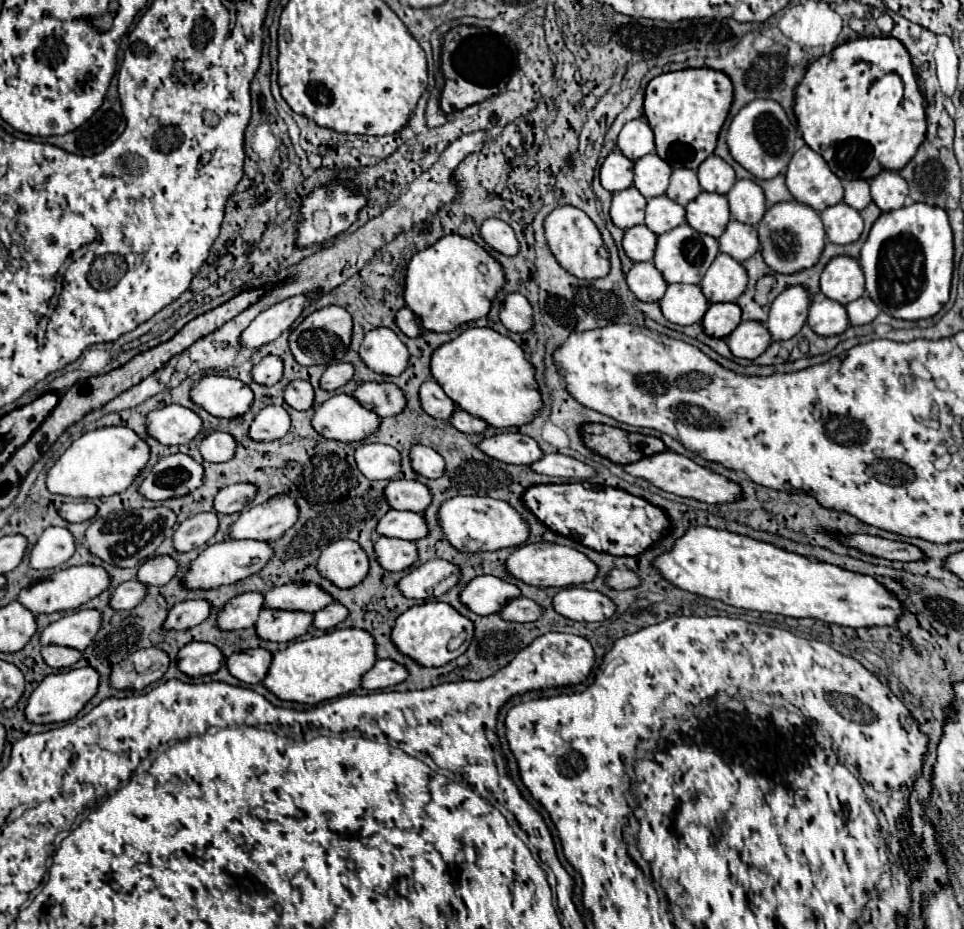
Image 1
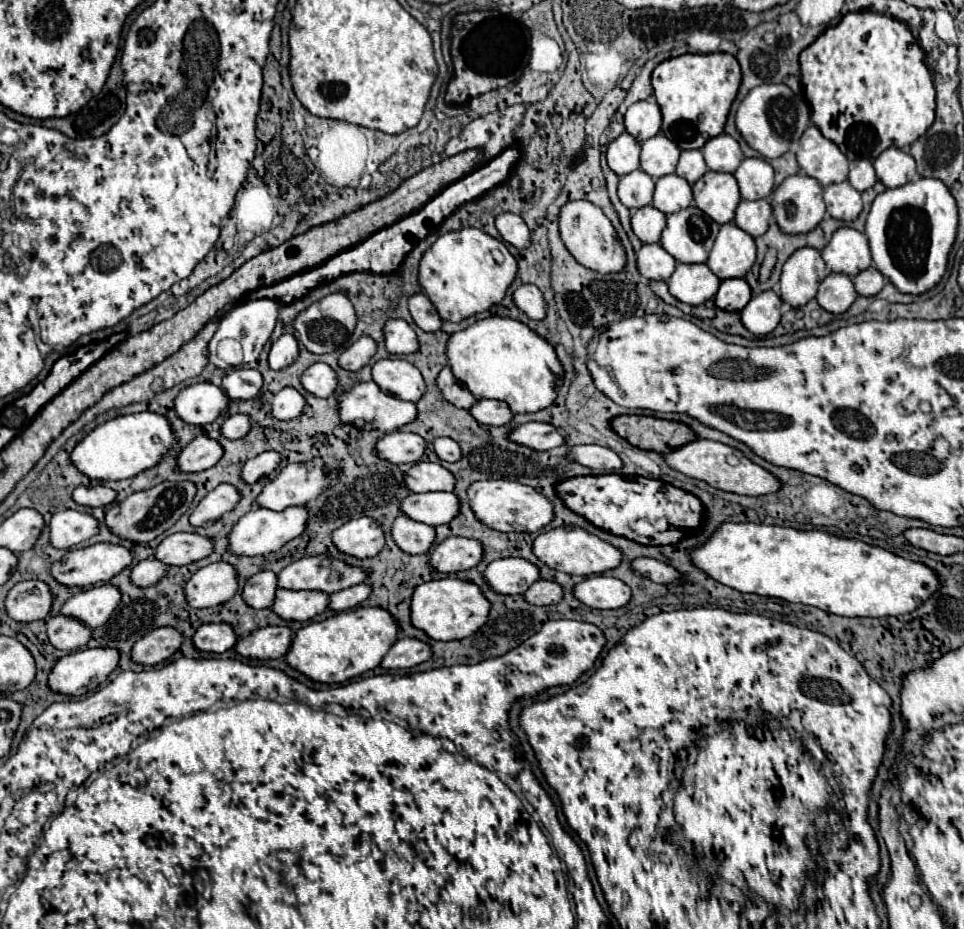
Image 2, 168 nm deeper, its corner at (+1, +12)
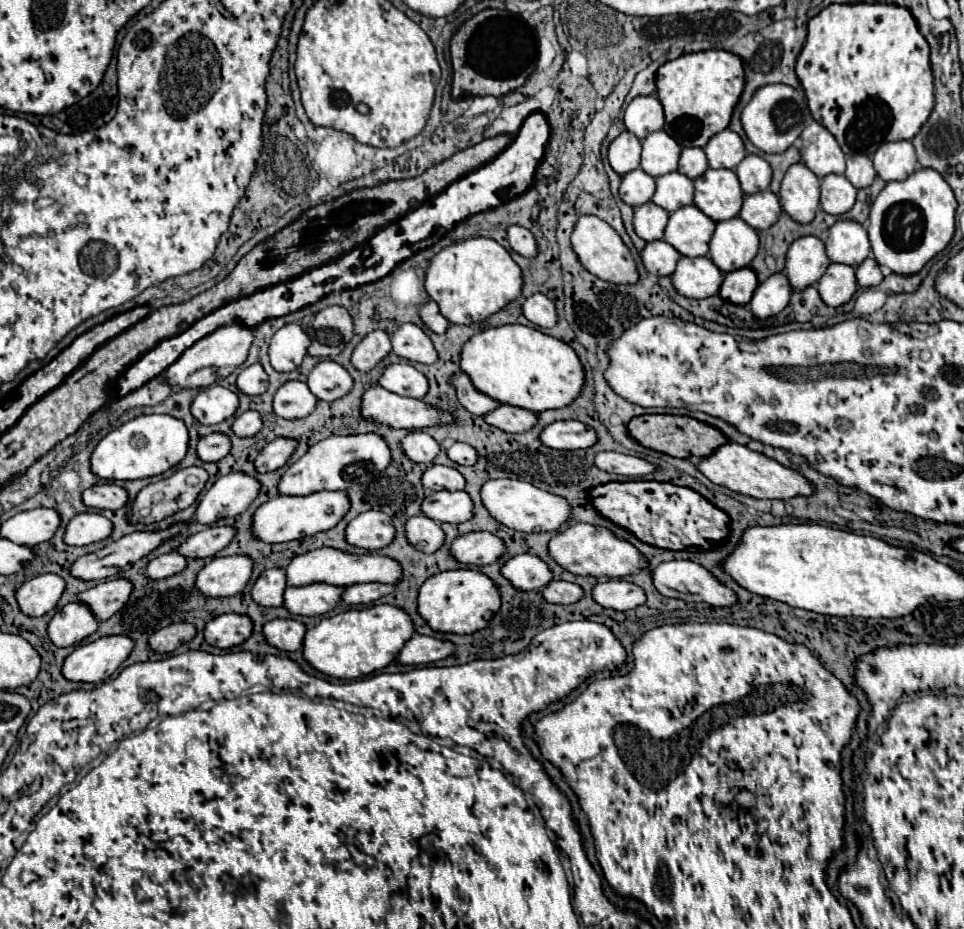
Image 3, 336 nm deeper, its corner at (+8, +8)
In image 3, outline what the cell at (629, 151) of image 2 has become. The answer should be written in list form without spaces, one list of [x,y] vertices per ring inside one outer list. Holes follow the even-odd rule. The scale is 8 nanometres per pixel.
[[[620,133],[608,147],[608,161],[618,175],[626,175],[640,167],[640,139],[632,133]]]

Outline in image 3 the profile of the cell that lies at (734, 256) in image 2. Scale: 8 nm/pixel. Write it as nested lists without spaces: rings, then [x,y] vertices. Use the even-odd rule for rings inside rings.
[[[734,217],[716,223],[710,239],[710,259],[722,273],[748,267],[758,251],[758,235],[742,219]]]

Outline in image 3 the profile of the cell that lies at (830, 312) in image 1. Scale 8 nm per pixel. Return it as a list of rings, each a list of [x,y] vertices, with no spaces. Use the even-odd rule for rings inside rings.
[[[832,263],[822,279],[816,283],[816,289],[820,293],[820,299],[828,307],[840,307],[850,301],[854,291],[858,289],[856,277],[854,277],[854,267]]]

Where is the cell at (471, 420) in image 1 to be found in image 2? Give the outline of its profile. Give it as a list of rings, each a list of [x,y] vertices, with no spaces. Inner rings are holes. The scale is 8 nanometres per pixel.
[[[479,399],[469,411],[483,425],[507,425],[513,419],[513,411],[507,403],[497,399]]]

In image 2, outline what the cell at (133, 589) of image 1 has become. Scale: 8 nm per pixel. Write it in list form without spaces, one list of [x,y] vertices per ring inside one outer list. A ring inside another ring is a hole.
[[[145,559],[145,561],[139,561],[133,571],[131,571],[131,581],[139,587],[147,587],[147,585],[153,585],[157,583],[163,575],[167,573],[167,565],[159,559]]]

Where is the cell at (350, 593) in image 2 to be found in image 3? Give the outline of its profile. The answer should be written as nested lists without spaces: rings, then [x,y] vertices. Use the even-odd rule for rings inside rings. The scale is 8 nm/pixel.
[[[362,583],[362,585],[352,585],[346,587],[342,593],[342,601],[346,605],[370,605],[378,601],[380,597],[388,595],[392,591],[392,585],[382,585],[382,583]]]

